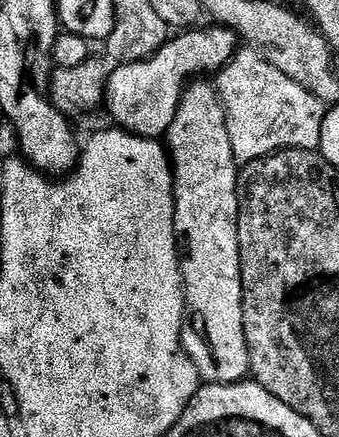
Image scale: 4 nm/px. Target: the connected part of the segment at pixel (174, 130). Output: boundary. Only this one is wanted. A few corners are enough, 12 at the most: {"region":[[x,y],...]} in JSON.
{"region":[[214,83],[183,90],[165,147],[183,348],[248,379],[239,173]]}

